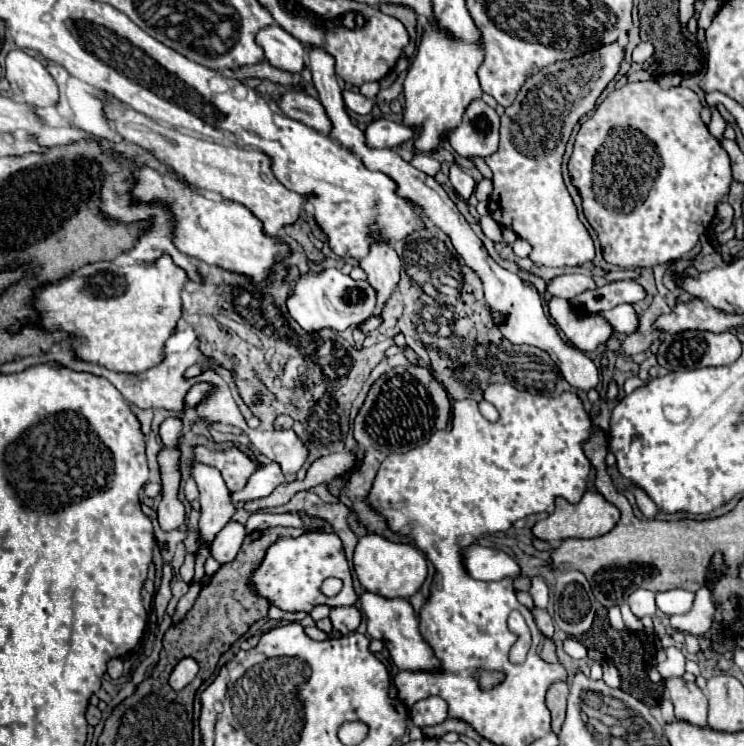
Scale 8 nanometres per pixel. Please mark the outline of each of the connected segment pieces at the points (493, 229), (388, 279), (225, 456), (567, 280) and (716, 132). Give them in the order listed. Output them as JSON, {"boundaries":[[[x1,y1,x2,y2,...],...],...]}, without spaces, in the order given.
{"boundaries":[[[479,219,479,225,483,229,483,233,493,239,493,241,501,241,501,229,493,219]],[[373,241,369,247,369,255,359,261,361,269,367,273,367,281,375,287,377,291,377,309,375,315,369,317,365,323,359,325,363,333,375,329,379,325,377,315,385,307,385,301,391,297,397,281,399,281,399,271,401,271,401,259,397,251,391,247,389,241]],[[199,445,193,449,195,461,207,463,217,467,223,473,223,479,229,487,229,491,241,491,247,483,247,479,251,477,251,473,259,467,257,461,253,461,247,453,239,451,239,449,231,449,231,451,209,451,207,447]],[[580,273,559,275,547,285,549,293,553,293,555,297,563,297,563,299,571,299,581,291,593,289,596,289,596,284,592,277,584,276]],[[710,106,712,117,711,122,708,125,708,129,710,133,716,137,718,140,723,139,722,132,722,118,718,118,718,114,716,114,716,106]]]}

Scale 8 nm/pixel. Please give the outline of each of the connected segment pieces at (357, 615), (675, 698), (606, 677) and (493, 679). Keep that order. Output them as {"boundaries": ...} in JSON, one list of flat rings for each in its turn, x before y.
{"boundaries":[[[333,607,329,617,333,623,333,629,337,629,343,635,355,631,361,623,361,611,357,607]],[[683,677,665,679,665,687,675,705,675,717,699,727,707,725,707,697,695,685]],[[603,663,603,681,611,687,611,689,617,689,619,685,621,685,621,681,619,681,619,673,617,673,617,669,613,667,613,663]],[[479,671,477,673,477,679,479,679,479,683,481,683,481,687,483,689,489,689,489,687,493,687,493,685,497,685,501,679,503,679,503,675,501,673,489,673,489,671]]]}

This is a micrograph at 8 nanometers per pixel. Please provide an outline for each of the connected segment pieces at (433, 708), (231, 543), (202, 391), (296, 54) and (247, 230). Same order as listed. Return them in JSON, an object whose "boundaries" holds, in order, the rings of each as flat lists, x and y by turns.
{"boundaries":[[[431,696,421,701,417,701,411,711,411,721,417,727,429,727,437,725,447,719,447,703,439,696]],[[229,521,229,525,225,525,225,529,221,529,221,533,217,533,217,537,213,539,211,555,221,565,233,561,237,551,241,549,243,537,245,537,245,527,239,521]],[[207,381,195,383,195,385,187,391,187,395,185,395,185,407,183,407,183,411,195,409,195,407,203,401,203,397,205,397,209,391,211,391,211,385,209,385]],[[275,23,257,33,257,45,261,45,265,59,277,69,299,73,305,65,305,47]],[[143,167,139,171,139,181,133,193,141,201,161,199,163,203,171,205,173,213,177,215,175,245,181,253,197,257,209,265,217,265,219,269,225,269,229,273,245,275,257,285,269,285,275,263,285,261,293,253,281,237,269,237,263,231,261,221,253,217,253,213,249,213,249,209,245,209,243,205,207,199,205,195,189,191,189,187,185,187,183,183,149,167]]]}

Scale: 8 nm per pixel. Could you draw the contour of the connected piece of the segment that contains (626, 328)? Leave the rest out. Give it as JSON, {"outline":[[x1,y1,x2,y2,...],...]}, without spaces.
{"outline":[[627,303,617,305,615,309,603,311,601,315,611,323,613,331,617,331,621,335,631,335,637,329,637,315,635,315,633,307]]}

